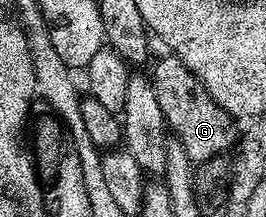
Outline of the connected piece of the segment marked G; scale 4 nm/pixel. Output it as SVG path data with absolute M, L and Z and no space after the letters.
M174 54L166 55L156 62L155 69L150 69L149 75L153 90L157 90L157 102L161 102L168 129L173 133L174 139L185 146L185 154L189 154L191 160L202 162L212 153L224 155L237 140L237 135L228 124L229 117L225 108L217 106L209 90L205 90L202 79L193 75L185 62L181 62Z

